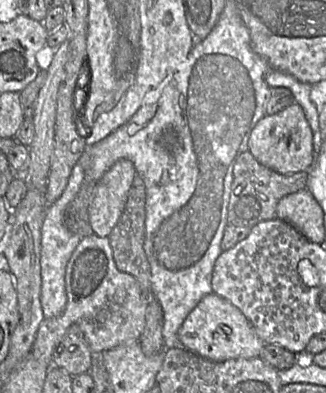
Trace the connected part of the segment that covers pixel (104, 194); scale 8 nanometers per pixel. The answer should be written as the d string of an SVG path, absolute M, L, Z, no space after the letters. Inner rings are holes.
M120 159L99 179L88 208L93 234L108 238L123 212L135 174L133 163Z

